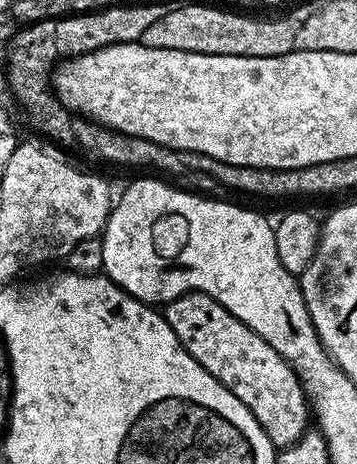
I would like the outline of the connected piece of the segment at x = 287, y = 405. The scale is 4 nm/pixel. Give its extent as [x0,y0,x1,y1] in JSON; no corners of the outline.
[163,292,311,448]

